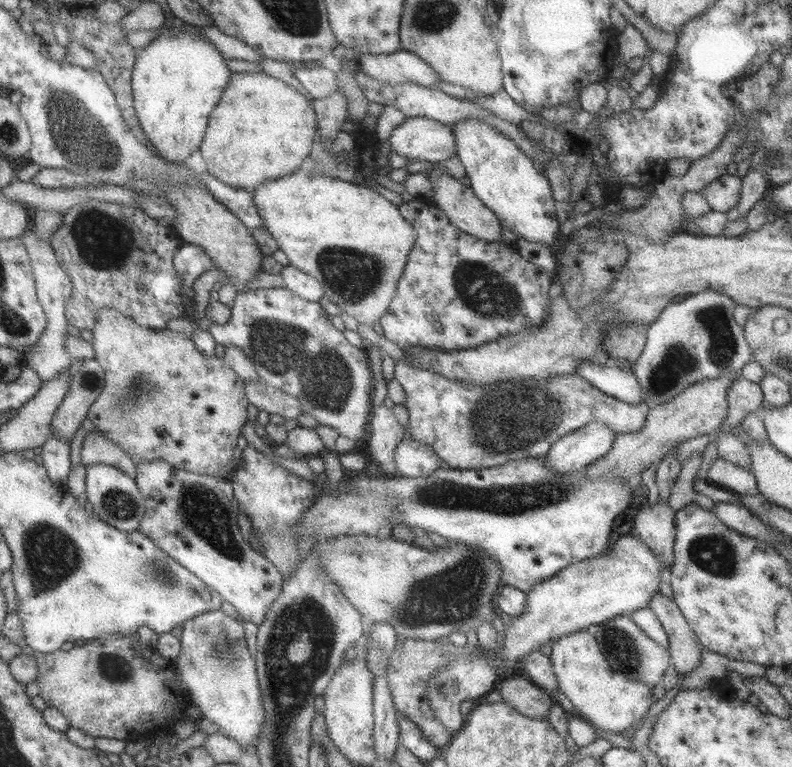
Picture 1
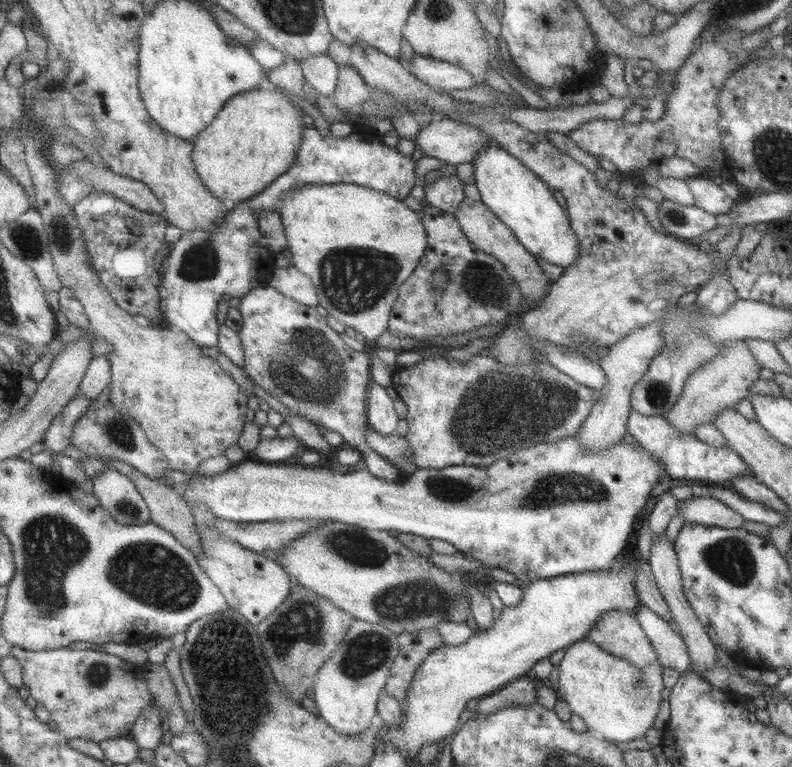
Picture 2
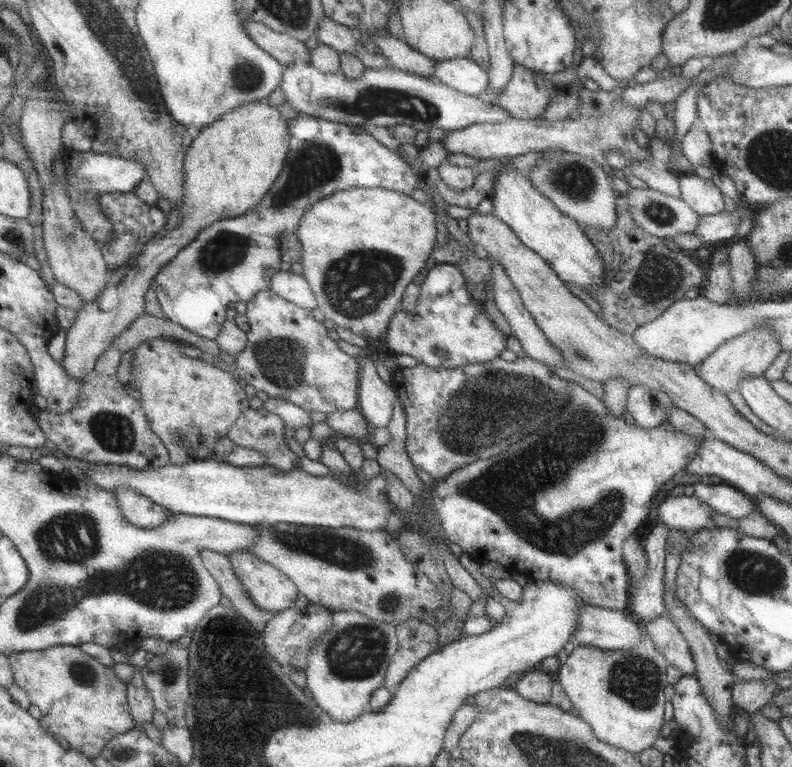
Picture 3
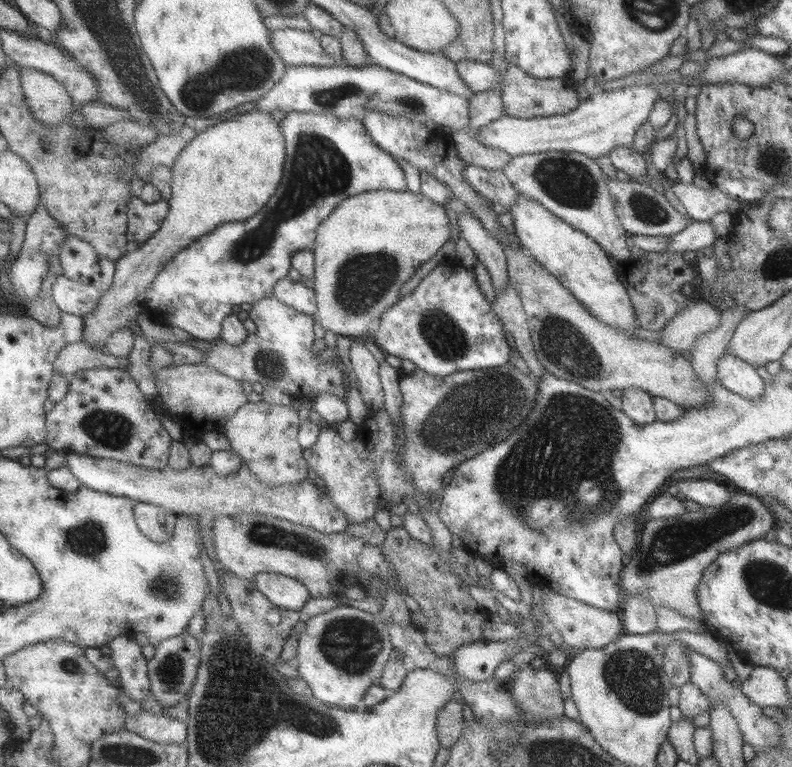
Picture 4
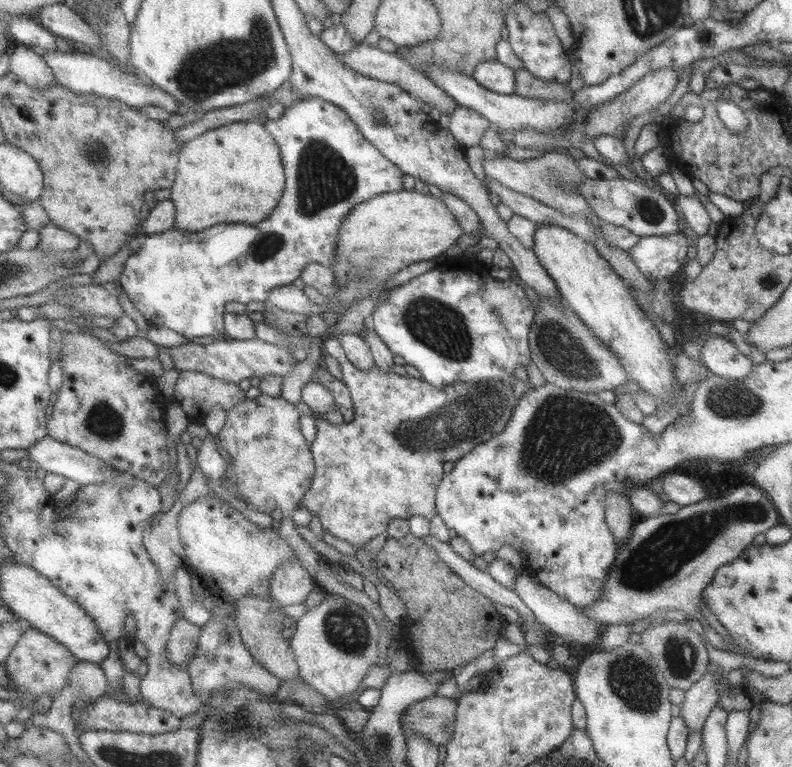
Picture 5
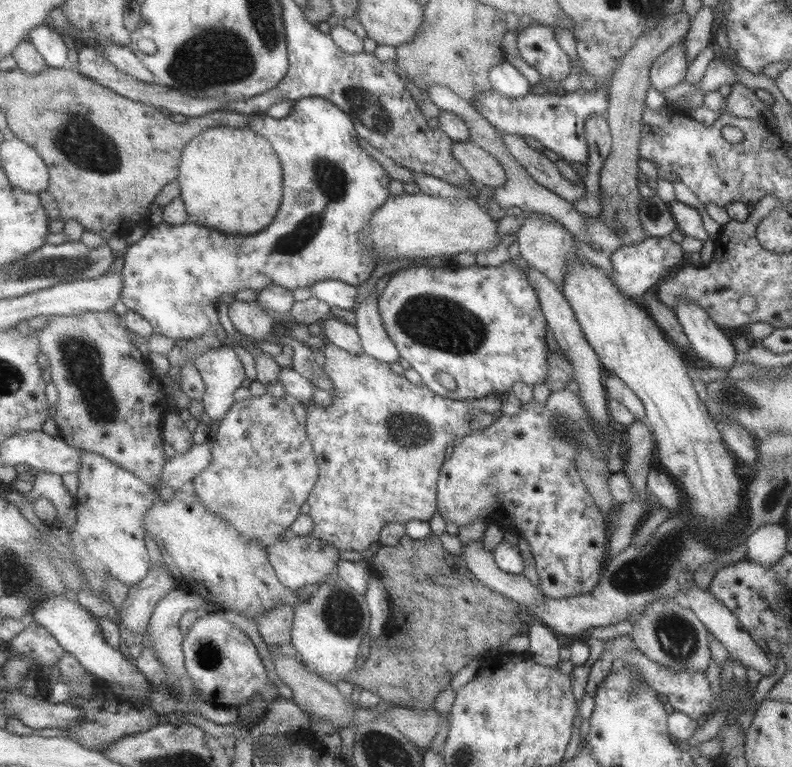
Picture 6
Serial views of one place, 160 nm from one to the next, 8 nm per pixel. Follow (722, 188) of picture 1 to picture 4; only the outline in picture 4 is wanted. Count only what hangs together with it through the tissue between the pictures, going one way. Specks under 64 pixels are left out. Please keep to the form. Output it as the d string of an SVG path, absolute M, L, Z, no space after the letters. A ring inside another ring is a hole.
M679 180L670 182L677 200L681 202L687 216L693 221L709 221L717 212L728 212L733 216L745 205L737 199L712 187L712 193L698 188L694 183L683 183Z

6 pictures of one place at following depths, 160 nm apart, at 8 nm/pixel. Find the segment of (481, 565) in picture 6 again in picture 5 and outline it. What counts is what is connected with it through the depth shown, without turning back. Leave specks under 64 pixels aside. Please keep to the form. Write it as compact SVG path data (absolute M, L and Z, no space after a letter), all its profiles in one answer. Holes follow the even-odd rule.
M522 572L513 583L513 591L526 604L532 612L534 618L544 627L550 635L561 636L565 644L575 642L575 644L598 644L600 642L600 632L603 626L594 623L593 619L588 619L586 614L570 603L567 599L561 599L538 580L533 580L531 574Z

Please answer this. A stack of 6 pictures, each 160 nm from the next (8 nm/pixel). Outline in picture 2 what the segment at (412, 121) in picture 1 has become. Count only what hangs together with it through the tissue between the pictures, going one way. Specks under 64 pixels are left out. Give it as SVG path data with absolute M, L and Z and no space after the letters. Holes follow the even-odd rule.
M435 117L414 134L414 146L444 164L461 164L472 162L481 147L490 145L490 140L476 128L469 128L451 119Z

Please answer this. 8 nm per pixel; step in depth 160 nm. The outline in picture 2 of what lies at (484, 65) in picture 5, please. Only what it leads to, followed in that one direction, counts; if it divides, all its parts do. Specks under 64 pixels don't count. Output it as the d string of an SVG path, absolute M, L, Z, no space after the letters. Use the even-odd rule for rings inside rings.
M415 54L407 63L407 70L413 78L439 91L476 85L473 77L460 66Z

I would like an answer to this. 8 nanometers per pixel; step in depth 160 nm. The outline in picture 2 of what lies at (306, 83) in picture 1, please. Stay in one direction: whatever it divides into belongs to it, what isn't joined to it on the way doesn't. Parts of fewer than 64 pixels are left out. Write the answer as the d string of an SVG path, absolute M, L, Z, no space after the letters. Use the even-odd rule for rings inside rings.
M318 53L300 61L304 82L321 96L334 92L338 75L338 64L326 54Z

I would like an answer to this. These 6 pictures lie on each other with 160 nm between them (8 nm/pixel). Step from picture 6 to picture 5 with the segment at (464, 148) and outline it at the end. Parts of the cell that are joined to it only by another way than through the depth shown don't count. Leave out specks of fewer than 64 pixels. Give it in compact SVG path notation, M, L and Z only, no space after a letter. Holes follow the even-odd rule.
M544 151L537 158L521 160L486 154L483 161L483 170L485 175L500 182L503 186L519 194L529 196L565 216L597 217L590 204L586 203L586 200L576 189L576 186L584 180L585 176L575 165L575 160L567 154L557 151Z

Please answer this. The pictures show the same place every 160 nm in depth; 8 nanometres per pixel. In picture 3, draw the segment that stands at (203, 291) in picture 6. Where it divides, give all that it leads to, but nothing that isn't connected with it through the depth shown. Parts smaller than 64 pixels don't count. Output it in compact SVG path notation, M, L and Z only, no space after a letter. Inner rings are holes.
M298 113L295 118L288 119L287 126L290 132L289 152L281 172L271 188L261 197L259 204L241 213L239 217L222 218L203 228L154 277L153 291L165 318L197 336L214 341L225 320L229 302L247 303L257 292L269 290L271 276L279 272L281 262L281 253L278 252L279 236L295 234L305 209L315 200L331 192L353 187L379 187L410 196L413 189L421 183L422 176L415 163L407 162L397 152L389 150L369 133L359 129L358 125L341 124Z

